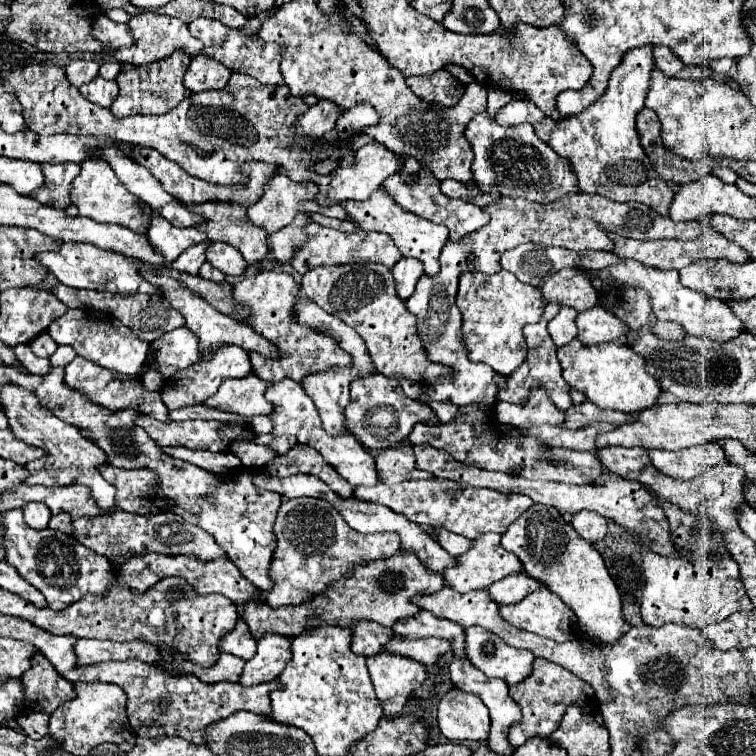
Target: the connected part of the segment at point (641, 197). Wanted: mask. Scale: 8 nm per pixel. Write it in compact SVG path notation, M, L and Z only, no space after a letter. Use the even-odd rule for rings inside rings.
M641 46L629 50L623 56L621 64L611 72L605 94L597 102L593 102L593 106L585 108L581 114L561 122L553 122L531 100L513 98L509 104L497 110L495 120L501 126L529 122L535 128L537 136L569 162L569 166L577 174L579 192L601 194L615 202L635 200L667 216L669 204L673 200L673 190L665 184L661 176L657 176L653 164L649 164L649 158L641 150L639 136L635 130L635 116L643 108L651 72L653 72L651 46Z

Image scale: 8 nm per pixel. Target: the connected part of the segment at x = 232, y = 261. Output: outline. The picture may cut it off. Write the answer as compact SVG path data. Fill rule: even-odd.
M211 242L207 246L207 262L221 270L227 276L241 276L247 268L247 262L243 260L241 252L237 252L233 246L225 244L225 242Z

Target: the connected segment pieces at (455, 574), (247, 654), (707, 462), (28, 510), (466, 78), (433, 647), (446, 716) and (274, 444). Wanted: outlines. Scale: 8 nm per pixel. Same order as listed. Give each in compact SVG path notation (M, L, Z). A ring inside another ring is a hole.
M489 532L489 534L477 536L475 540L471 540L471 548L465 554L455 556L455 564L443 570L443 580L447 586L453 586L453 590L459 590L459 592L485 590L493 582L497 582L509 574L521 572L521 570L523 570L523 566L521 566L519 558L501 546L501 536Z
M239 620L235 624L235 628L229 634L225 634L225 638L221 638L219 650L227 652L227 654L233 654L233 656L239 656L243 660L249 660L255 654L255 644L257 642L251 638L249 630L245 628L245 622Z
M717 442L701 444L701 446L691 446L685 450L677 452L667 452L667 450L649 450L651 462L657 470L663 474L669 474L673 478L695 478L697 474L717 466L725 464L725 450Z
M29 502L29 506L23 506L23 514L25 522L35 530L47 528L47 522L51 518L51 512L43 502Z
M447 64L445 66L445 70L449 70L457 80L461 80L463 84L471 84L475 78L465 70L465 68L461 68L461 66L451 66L451 64Z
M391 638L379 652L393 652L393 654L401 654L405 658L413 658L425 666L435 664L439 660L439 656L443 656L447 650L451 650L449 646L451 642L443 640L443 638Z
M451 688L439 702L437 724L441 734L449 740L477 740L489 736L489 712L481 698Z
M261 434L253 438L257 444L267 444L275 454L287 454L289 448L293 448L297 444L297 438L293 436L271 436L271 434Z

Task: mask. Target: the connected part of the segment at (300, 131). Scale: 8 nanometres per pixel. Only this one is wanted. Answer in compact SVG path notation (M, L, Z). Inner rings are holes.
M319 100L315 106L311 106L311 108L297 120L297 124L293 126L293 132L295 132L297 136L317 140L317 138L321 138L323 134L327 134L327 132L333 130L337 118L339 118L339 108L337 108L333 102Z

